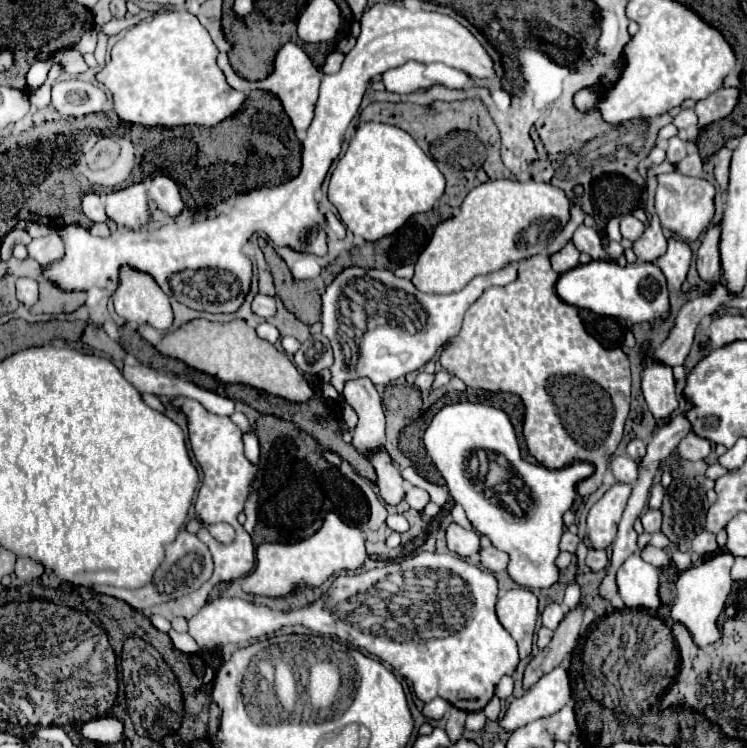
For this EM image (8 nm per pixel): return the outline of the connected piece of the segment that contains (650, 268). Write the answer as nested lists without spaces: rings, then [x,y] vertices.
[[[591,260],[589,264],[581,264],[561,274],[557,280],[557,294],[571,306],[591,310],[599,316],[631,320],[635,324],[665,322],[671,310],[665,276],[655,264],[649,262],[619,266],[609,260]]]

